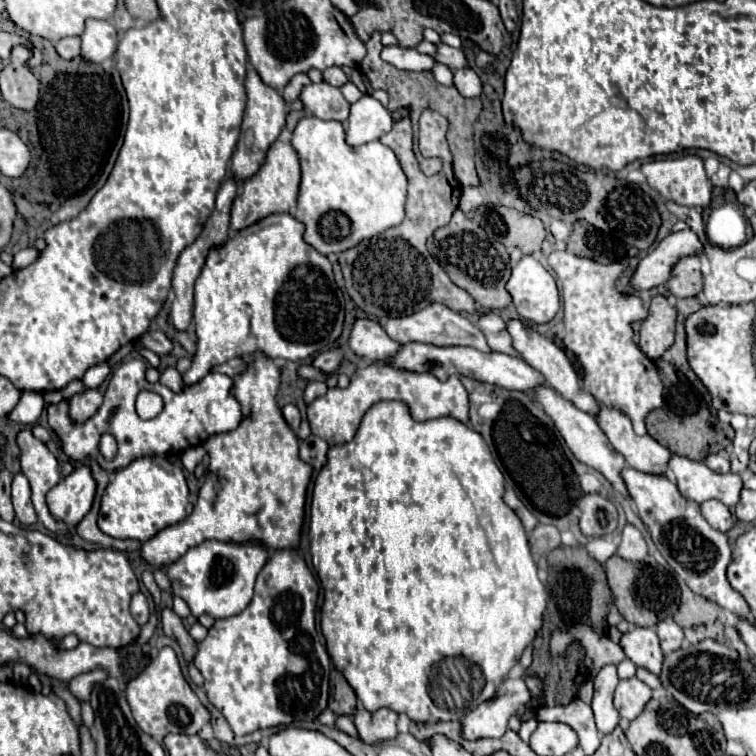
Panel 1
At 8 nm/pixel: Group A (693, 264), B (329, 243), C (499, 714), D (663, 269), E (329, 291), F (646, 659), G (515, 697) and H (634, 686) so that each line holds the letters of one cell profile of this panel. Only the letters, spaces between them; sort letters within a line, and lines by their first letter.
A
B
C G
D
E
F
H

